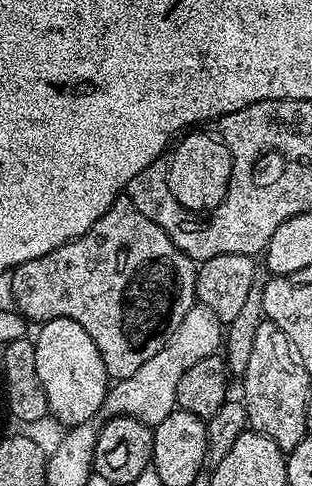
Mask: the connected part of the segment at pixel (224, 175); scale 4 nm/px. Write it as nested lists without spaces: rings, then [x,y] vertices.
[[[203,130],[185,133],[173,147],[170,160],[167,159],[165,178],[170,194],[188,211],[209,213],[220,205],[228,191],[232,175],[232,157],[229,148],[217,135],[210,136]]]

